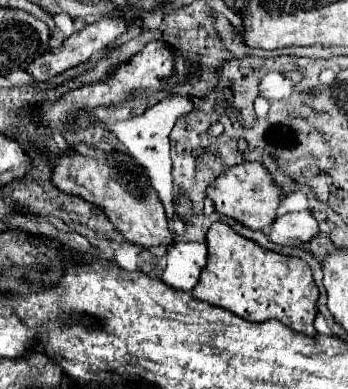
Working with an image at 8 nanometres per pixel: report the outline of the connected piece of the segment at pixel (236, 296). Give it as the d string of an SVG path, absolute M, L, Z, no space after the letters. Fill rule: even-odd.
M222 221L214 223L208 229L206 245L208 245L208 261L206 261L206 267L202 269L198 285L192 289L192 295L196 299L222 307L222 309L228 309L228 311L236 313L238 317L244 317L246 321L260 323L266 319L278 319L284 325L292 327L294 331L300 331L306 335L316 335L314 317L318 313L318 309L316 309L318 289L312 281L312 273L310 273L310 267L306 265L306 261L302 261L298 257L288 257L288 255L268 251L268 249L260 247L258 243L238 235L228 223L222 223Z

